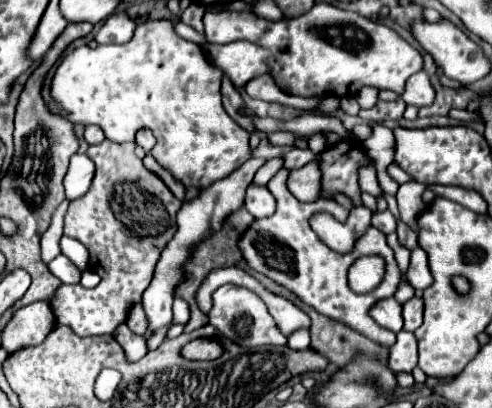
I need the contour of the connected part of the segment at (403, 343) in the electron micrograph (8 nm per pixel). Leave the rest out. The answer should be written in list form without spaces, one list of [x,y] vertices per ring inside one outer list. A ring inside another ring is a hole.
[[[398,332],[396,334],[396,344],[390,348],[390,358],[388,358],[388,366],[390,370],[396,372],[412,372],[412,368],[418,362],[418,342],[414,340],[412,332]]]

